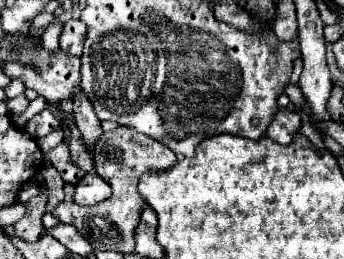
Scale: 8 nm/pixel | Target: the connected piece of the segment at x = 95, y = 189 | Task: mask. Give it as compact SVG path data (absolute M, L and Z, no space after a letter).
M87 174L83 176L77 186L75 186L75 194L73 200L79 206L95 206L101 200L107 200L111 196L111 188L109 184L97 176L97 174Z

